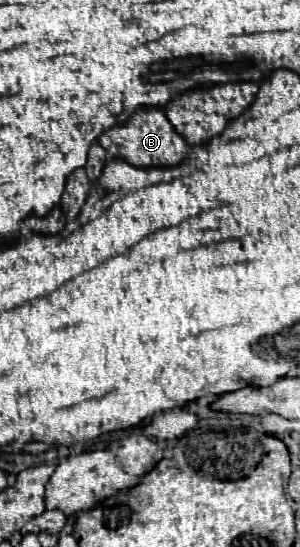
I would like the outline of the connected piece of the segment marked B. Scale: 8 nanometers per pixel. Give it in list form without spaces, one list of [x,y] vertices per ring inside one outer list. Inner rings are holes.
[[[147,109],[141,113],[135,113],[131,121],[123,127],[111,129],[101,137],[101,147],[105,149],[109,159],[123,159],[125,163],[139,167],[139,169],[151,169],[161,165],[179,165],[183,159],[183,153],[187,149],[185,139],[175,131],[173,123],[161,109]]]

